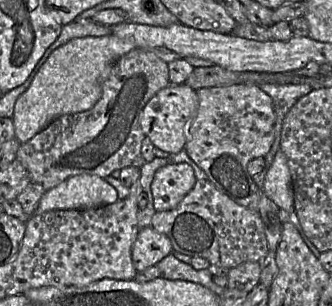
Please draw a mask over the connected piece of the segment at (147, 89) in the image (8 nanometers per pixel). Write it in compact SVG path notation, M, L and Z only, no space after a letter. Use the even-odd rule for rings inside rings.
M134 49L119 58L102 82L102 93L98 102L89 110L62 115L26 143L20 144L16 159L29 173L31 183L38 183L47 191L69 177L90 174L105 178L124 167L137 167L146 162L141 154L145 137L140 126L140 115L148 101L161 89L170 85L168 63L154 53Z

